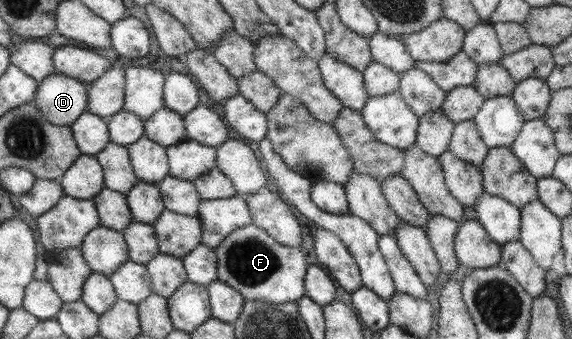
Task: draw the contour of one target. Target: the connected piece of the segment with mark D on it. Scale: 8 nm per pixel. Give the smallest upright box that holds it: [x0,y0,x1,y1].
[34,71,89,127]

